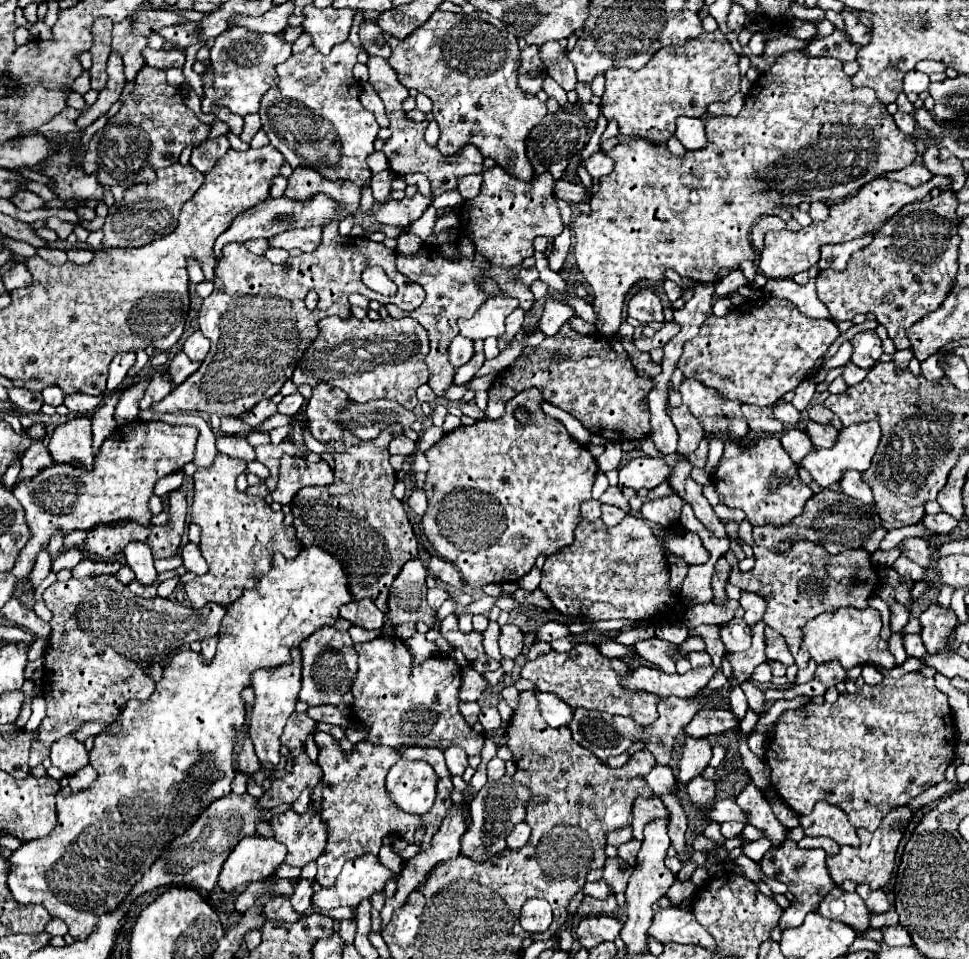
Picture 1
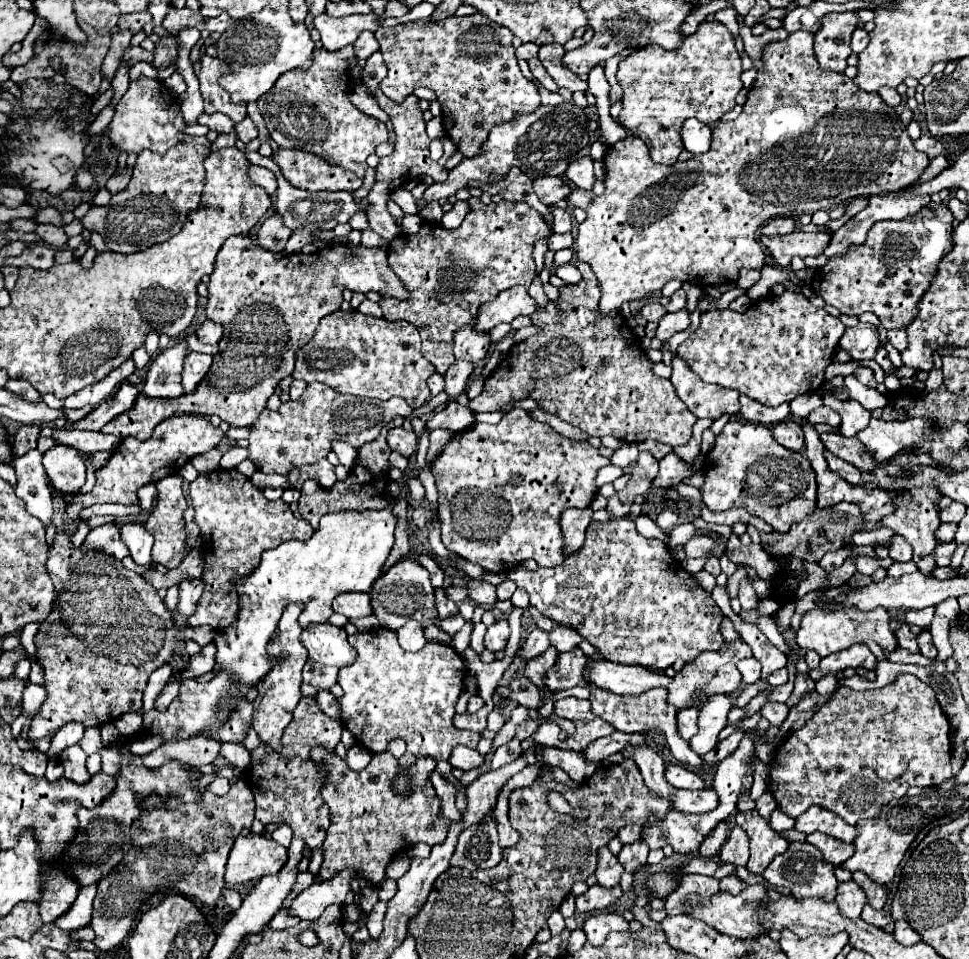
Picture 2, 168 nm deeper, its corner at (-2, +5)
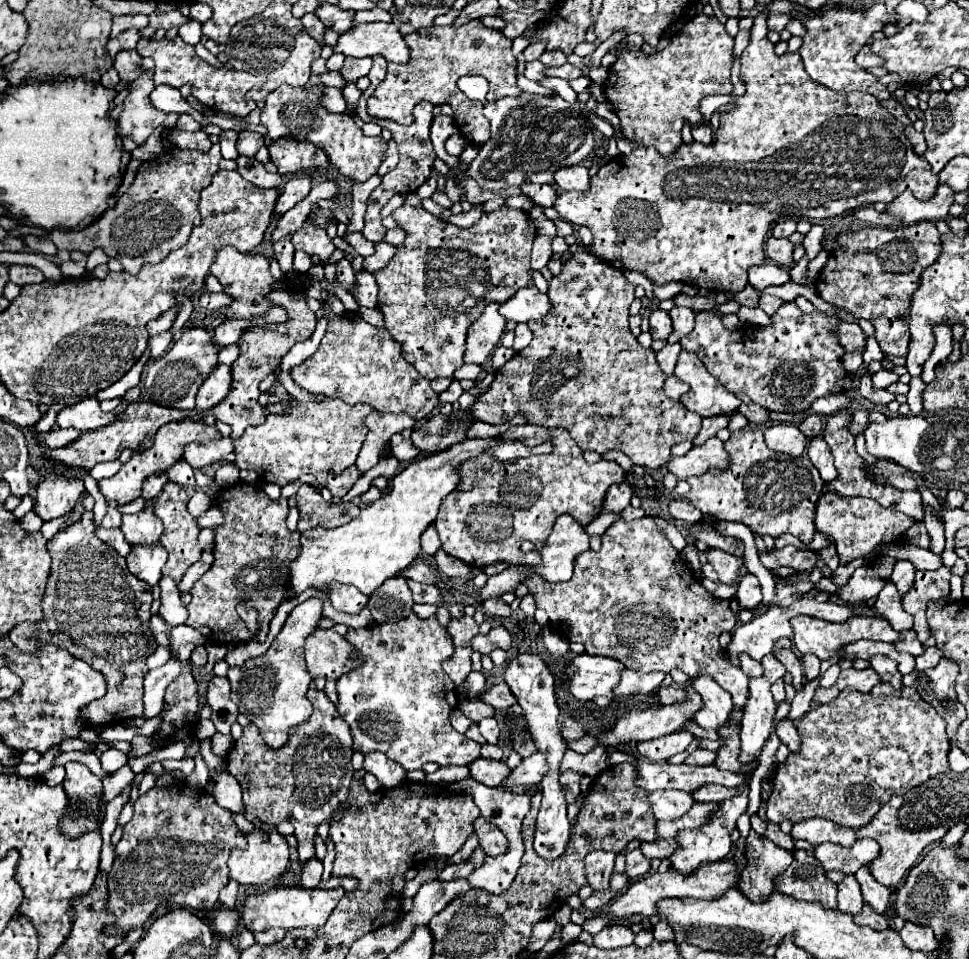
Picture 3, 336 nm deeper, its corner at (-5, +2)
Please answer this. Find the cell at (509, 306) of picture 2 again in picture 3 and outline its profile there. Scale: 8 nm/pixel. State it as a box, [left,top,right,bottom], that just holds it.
[500,286,552,322]

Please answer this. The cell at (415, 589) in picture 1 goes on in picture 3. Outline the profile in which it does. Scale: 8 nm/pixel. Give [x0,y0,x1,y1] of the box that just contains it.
[368,578,412,622]

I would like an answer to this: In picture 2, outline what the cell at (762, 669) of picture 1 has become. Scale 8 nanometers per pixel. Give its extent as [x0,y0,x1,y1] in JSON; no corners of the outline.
[737,657,761,683]

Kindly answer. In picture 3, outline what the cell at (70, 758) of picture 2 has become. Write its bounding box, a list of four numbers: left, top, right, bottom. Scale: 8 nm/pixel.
[60,762,104,840]

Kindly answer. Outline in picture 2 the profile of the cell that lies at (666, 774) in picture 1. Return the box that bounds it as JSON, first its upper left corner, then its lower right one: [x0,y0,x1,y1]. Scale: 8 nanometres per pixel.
[665,765,705,789]

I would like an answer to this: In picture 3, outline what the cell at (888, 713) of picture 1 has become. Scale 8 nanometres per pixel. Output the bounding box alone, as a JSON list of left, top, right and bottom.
[766,682,950,830]

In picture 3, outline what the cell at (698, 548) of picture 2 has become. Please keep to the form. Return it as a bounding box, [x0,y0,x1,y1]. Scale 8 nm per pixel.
[708,548,742,584]

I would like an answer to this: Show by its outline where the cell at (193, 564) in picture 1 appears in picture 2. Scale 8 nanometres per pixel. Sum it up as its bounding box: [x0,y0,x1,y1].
[179,577,205,617]

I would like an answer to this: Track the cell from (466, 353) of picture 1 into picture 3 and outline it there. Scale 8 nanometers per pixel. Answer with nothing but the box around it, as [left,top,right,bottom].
[464,304,504,364]

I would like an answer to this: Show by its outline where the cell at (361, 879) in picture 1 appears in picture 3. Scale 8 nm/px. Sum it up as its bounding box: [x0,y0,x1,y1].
[242,886,344,932]

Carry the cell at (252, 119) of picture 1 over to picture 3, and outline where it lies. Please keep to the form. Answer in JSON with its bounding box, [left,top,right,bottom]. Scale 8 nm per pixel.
[238,130,264,156]

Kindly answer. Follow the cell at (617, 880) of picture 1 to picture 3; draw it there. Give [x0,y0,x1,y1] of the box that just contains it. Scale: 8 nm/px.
[584,852,614,890]

